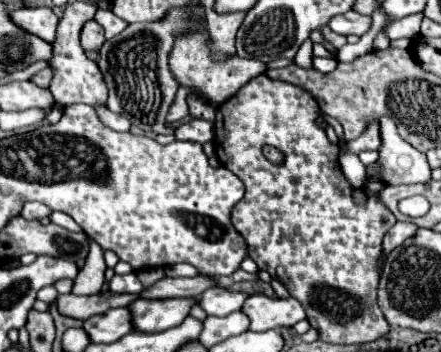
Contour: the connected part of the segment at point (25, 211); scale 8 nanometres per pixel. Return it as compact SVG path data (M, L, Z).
M26 202L22 206L22 212L20 216L26 218L26 220L42 220L42 218L48 218L48 216L36 216L36 214L50 214L50 208L40 204L40 202Z

